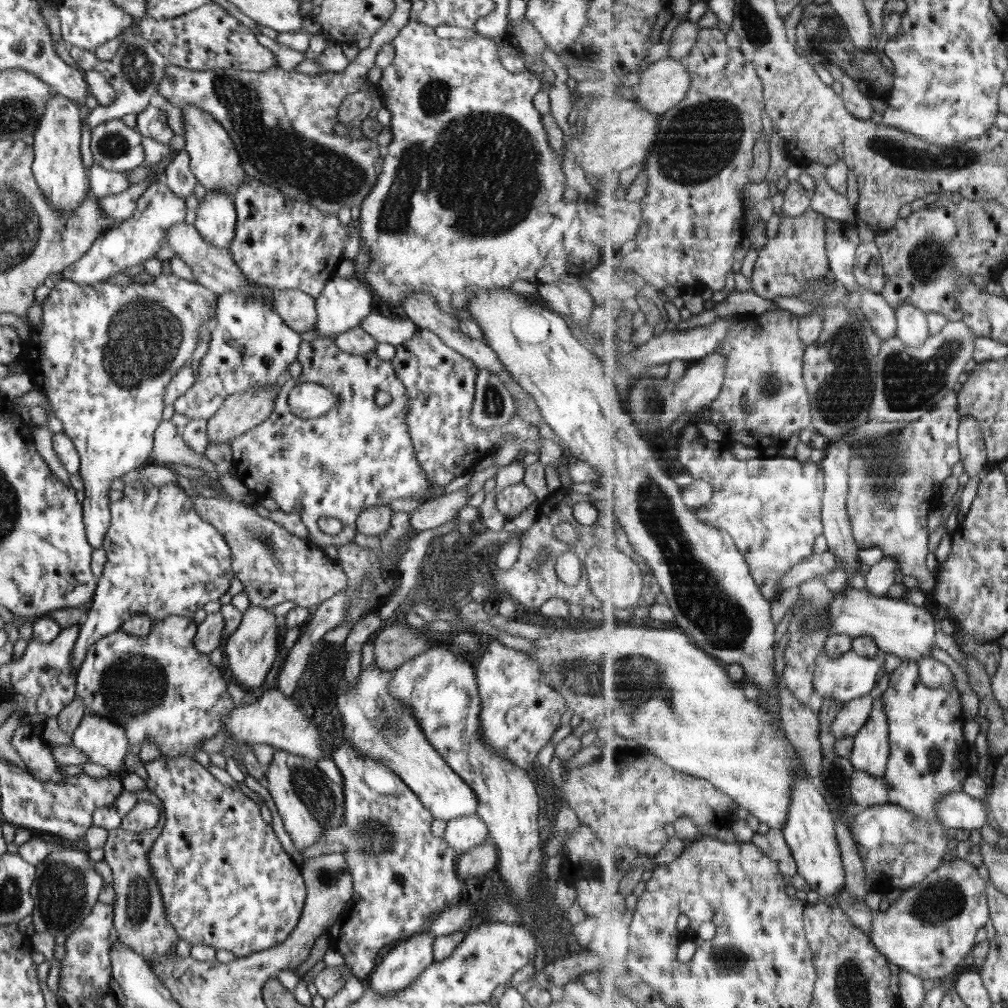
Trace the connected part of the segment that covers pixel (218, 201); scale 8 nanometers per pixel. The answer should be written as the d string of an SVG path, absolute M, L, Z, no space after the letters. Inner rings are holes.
M218 189L207 191L199 204L193 224L196 231L212 246L228 250L235 236L237 220L233 198Z

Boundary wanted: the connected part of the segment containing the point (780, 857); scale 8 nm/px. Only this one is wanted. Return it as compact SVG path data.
M771 828L768 834L757 834L754 842L758 843L789 876L801 874L800 866L792 845L785 836L784 829Z

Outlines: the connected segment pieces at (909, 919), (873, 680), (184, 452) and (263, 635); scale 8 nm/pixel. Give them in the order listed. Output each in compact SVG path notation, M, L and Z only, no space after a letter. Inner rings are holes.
M958 856L954 861L946 860L922 884L906 890L888 910L878 910L871 936L878 948L900 968L924 979L943 981L950 978L953 970L958 970L958 966L974 952L978 934L990 920L993 920L993 910L988 881L982 878L978 865Z
M828 648L822 650L816 666L816 687L818 694L823 699L836 698L842 702L850 702L856 698L864 697L870 694L880 680L880 672L886 666L886 656L880 655L876 658L862 656L857 650L850 650L840 658L832 658Z
M161 420L153 436L154 459L158 462L164 462L167 466L184 464L192 468L200 468L208 472L207 482L217 481L214 485L218 489L220 486L221 475L218 473L218 467L205 455L194 451L183 439L178 427L172 420Z
M250 605L243 614L236 631L224 640L222 645L225 655L223 669L228 673L229 678L247 693L255 691L266 682L268 672L272 670L276 662L280 644L278 627L280 627L280 622L277 622L272 609Z

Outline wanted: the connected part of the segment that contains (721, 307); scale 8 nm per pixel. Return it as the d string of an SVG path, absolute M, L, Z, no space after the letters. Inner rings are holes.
M754 290L746 292L734 291L727 296L720 296L715 309L718 315L722 317L732 317L737 313L768 313L781 308L774 300L764 298Z

